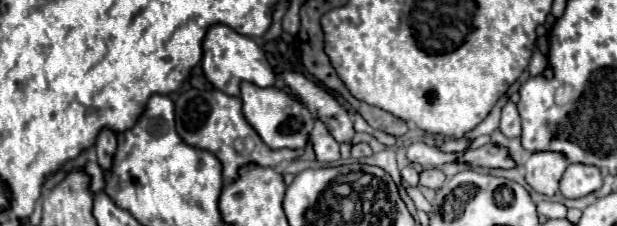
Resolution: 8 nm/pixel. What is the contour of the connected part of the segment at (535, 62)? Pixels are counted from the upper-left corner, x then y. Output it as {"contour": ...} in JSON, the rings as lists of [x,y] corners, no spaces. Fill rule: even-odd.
{"contour":[[[534,52],[534,56],[530,58],[530,64],[528,64],[530,76],[540,74],[544,68],[546,68],[546,58],[544,58],[544,54],[542,54],[542,52]]]}

